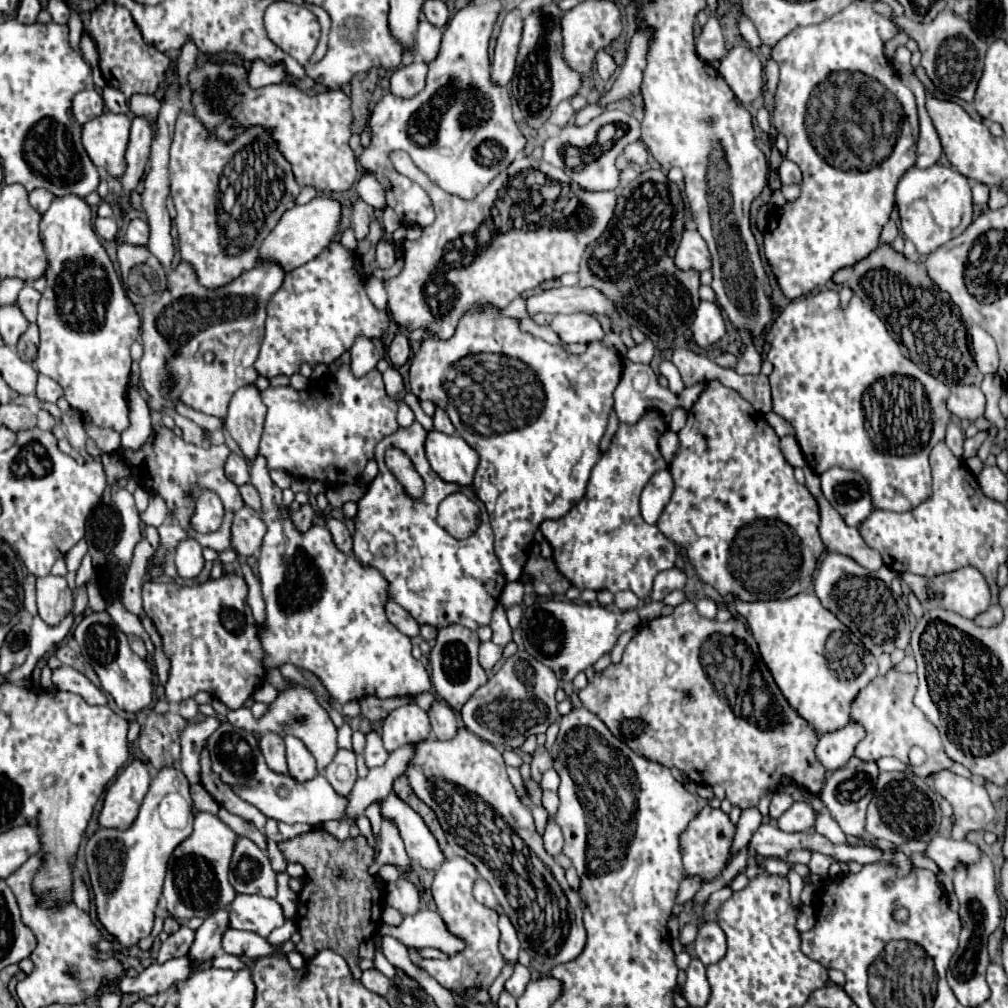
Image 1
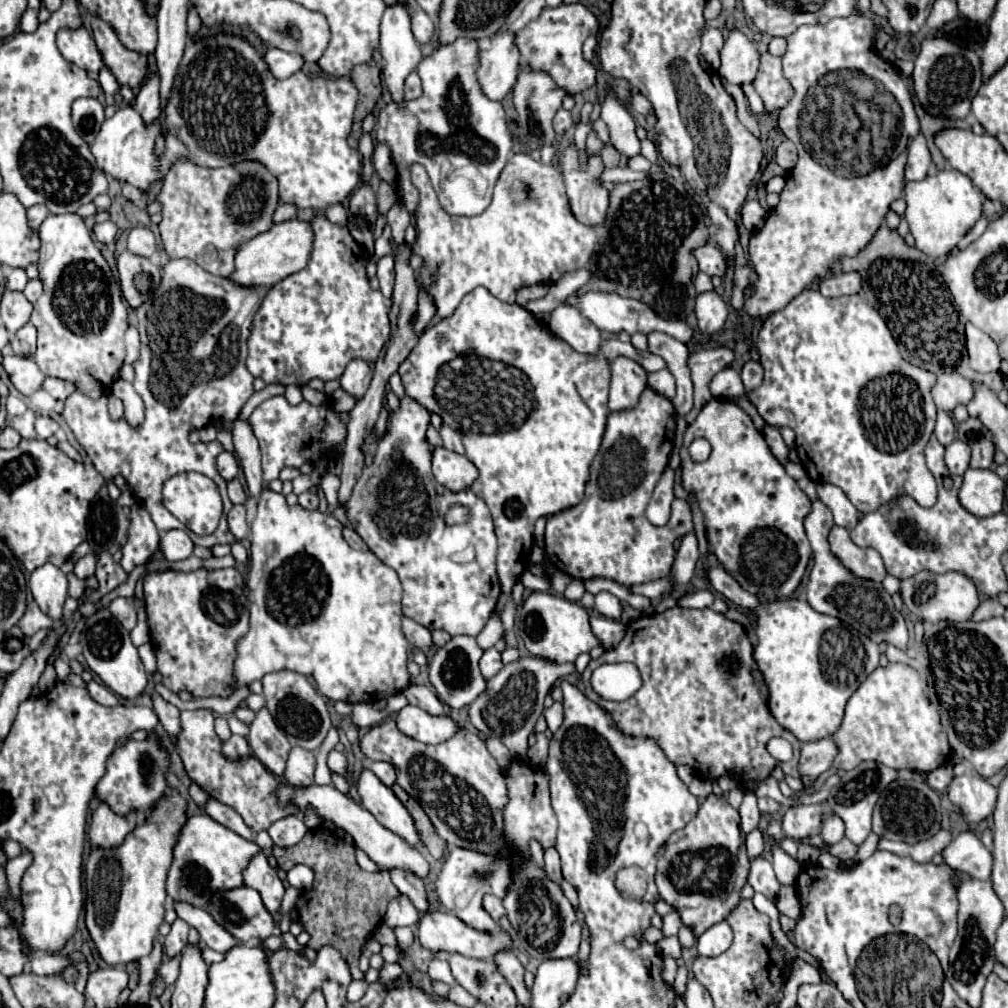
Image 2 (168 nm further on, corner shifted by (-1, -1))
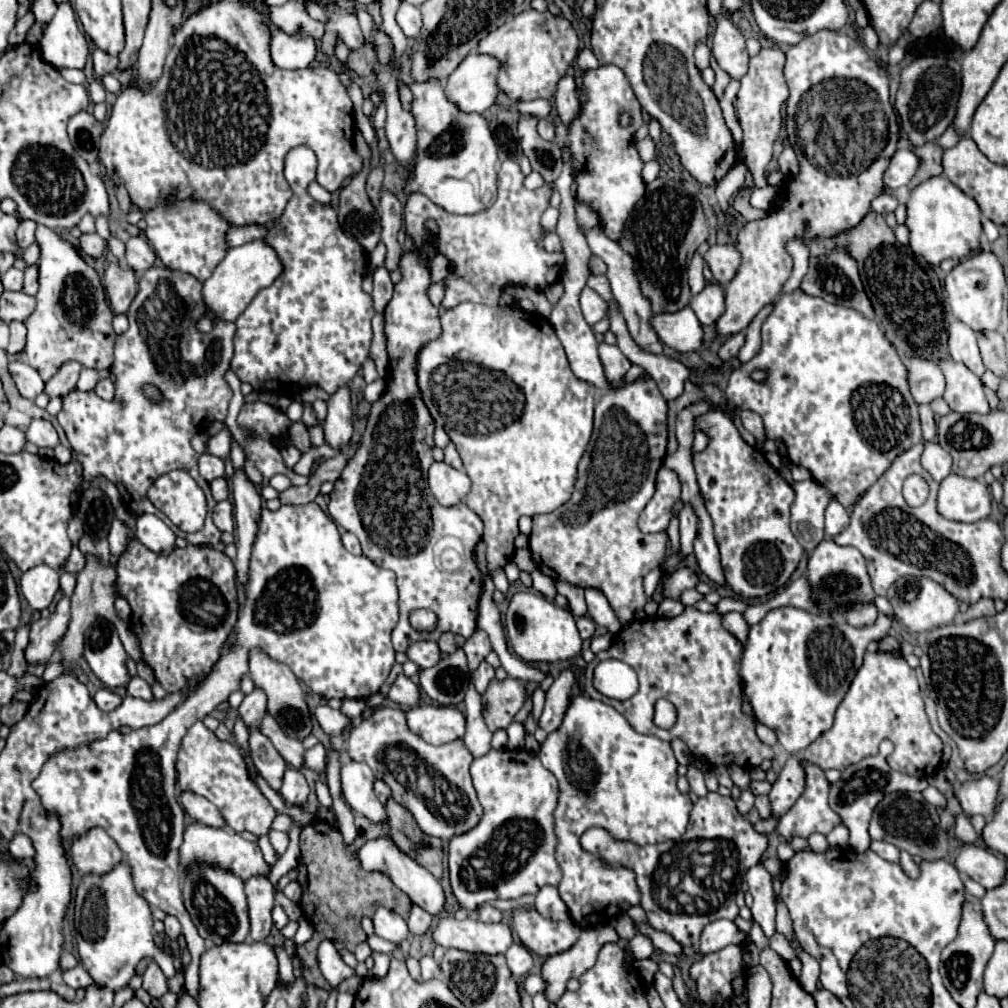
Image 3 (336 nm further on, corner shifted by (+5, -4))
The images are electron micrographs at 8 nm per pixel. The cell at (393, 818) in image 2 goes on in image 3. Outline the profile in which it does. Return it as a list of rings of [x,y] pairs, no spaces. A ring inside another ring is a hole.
[[[347,762],[341,766],[343,798],[351,810],[365,816],[373,824],[381,824],[387,820],[387,810],[373,792],[373,780],[375,774],[365,762]]]

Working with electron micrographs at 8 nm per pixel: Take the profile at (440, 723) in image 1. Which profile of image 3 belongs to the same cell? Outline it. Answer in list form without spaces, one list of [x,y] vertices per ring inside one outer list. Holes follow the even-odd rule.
[[[399,676],[387,694],[399,706],[417,706],[421,700],[421,690],[407,676]]]

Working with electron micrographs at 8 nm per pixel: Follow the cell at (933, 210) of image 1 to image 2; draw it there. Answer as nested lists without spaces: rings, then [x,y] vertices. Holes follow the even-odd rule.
[[[943,169],[921,181],[905,183],[905,201],[905,219],[909,221],[911,235],[915,237],[915,247],[931,259],[941,259],[957,247],[957,243],[981,217],[983,195],[975,189],[967,175],[955,169]]]

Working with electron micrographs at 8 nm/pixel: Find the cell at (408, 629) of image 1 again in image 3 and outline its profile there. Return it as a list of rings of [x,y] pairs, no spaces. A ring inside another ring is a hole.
[[[417,640],[407,648],[407,658],[419,664],[419,668],[429,668],[439,662],[439,648],[437,642],[431,640]]]

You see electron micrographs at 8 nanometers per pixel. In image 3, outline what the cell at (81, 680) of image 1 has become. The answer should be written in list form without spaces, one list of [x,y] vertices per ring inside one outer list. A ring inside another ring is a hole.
[[[101,688],[101,690],[97,690],[97,694],[93,696],[93,700],[95,700],[95,704],[97,704],[101,710],[111,712],[111,710],[115,710],[115,708],[121,704],[123,698],[121,698],[119,694],[107,690],[107,688]]]

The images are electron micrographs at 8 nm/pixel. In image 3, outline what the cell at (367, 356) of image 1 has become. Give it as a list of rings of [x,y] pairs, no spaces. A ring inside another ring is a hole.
[[[341,386],[329,398],[329,414],[323,422],[325,440],[329,446],[345,448],[353,436],[353,390]]]

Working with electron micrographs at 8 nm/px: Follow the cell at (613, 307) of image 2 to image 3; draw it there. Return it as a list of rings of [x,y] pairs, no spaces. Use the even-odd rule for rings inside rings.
[[[689,306],[675,314],[653,314],[651,326],[661,342],[677,352],[695,352],[701,346],[703,330]]]

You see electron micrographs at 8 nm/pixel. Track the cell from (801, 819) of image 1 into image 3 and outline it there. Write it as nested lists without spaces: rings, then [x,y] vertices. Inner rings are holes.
[[[803,762],[805,774],[807,774],[807,786],[801,798],[793,804],[793,808],[781,816],[777,832],[791,842],[795,836],[809,838],[811,834],[829,834],[837,824],[841,824],[841,818],[833,814],[833,810],[827,804],[829,794],[829,782],[825,780],[823,770],[817,770],[817,766]]]

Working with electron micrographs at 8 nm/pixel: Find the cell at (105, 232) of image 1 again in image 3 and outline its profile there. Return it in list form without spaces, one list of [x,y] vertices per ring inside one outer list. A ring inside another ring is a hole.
[[[93,232],[93,234],[81,234],[81,250],[85,250],[89,256],[93,256],[93,258],[99,258],[103,252],[105,252],[105,240],[97,234],[97,232]]]

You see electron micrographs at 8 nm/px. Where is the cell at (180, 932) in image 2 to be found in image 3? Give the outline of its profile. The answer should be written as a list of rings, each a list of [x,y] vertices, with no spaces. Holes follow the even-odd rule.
[[[167,916],[164,923],[164,931],[167,934],[167,938],[173,942],[173,940],[177,940],[179,938],[179,934],[181,934],[181,926],[179,926],[179,920],[177,918],[173,918],[173,916]]]

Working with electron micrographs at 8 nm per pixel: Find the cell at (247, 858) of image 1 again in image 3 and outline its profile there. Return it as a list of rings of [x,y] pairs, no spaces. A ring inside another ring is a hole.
[[[251,876],[245,882],[245,892],[249,900],[249,920],[251,920],[251,938],[261,942],[269,936],[273,928],[271,910],[275,906],[273,884],[267,876]]]

